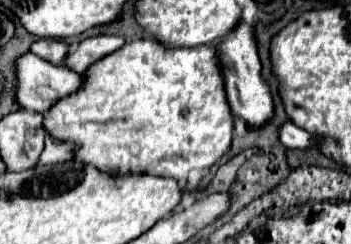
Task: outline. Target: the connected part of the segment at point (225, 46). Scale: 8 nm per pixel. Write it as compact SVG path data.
M240 22L234 32L222 44L218 46L220 52L220 62L224 70L224 80L226 80L226 98L232 106L232 112L248 126L248 128L262 128L266 122L272 120L274 116L274 100L270 86L262 78L262 64L256 52L256 44L252 40L248 24Z

